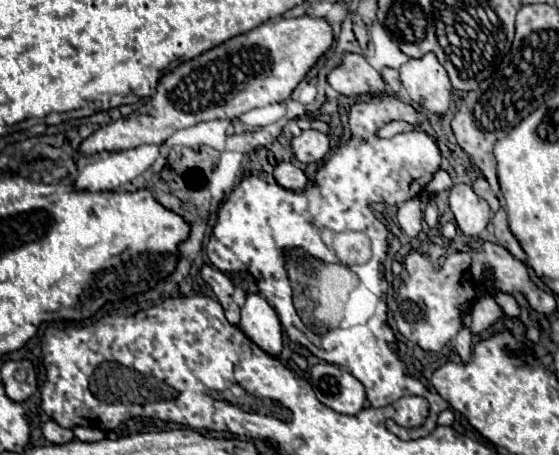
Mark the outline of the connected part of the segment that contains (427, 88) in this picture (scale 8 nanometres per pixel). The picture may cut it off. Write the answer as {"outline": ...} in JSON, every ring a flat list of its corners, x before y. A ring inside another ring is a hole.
{"outline":[[426,54,418,60,410,58,400,68,400,80,414,104,438,118,444,118,452,102,452,86,444,66,434,54]]}

